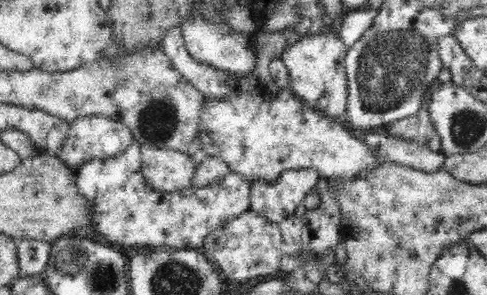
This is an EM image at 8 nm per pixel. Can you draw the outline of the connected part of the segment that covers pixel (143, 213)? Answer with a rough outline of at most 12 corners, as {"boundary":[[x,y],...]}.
{"boundary":[[140,147],[68,166],[107,247],[202,249],[252,207],[235,172],[151,188]]}

